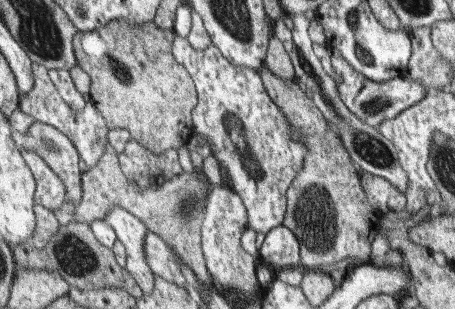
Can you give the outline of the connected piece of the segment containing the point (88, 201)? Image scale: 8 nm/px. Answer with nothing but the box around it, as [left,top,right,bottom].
[73,140,213,287]

